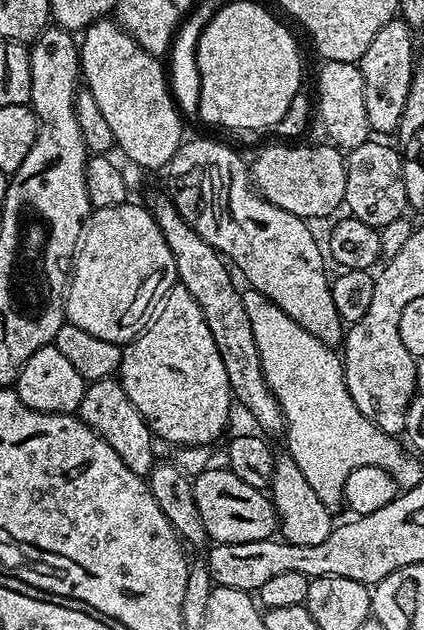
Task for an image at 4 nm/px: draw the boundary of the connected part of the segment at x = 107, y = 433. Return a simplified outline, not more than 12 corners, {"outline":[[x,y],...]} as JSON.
{"outline":[[120,379],[94,380],[82,422],[148,477],[153,431]]}

